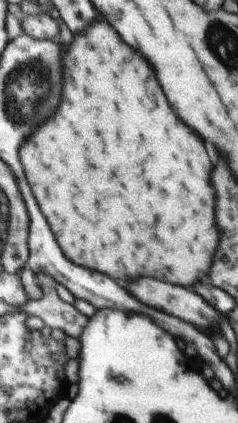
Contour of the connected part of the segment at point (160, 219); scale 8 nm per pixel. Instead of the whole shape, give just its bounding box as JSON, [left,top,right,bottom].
[23,21,219,287]

